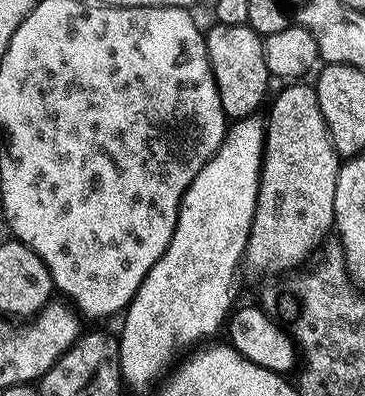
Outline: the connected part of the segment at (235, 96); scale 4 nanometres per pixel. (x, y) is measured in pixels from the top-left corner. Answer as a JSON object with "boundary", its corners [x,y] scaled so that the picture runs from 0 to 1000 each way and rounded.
{"boundary":[[[589,56],[578,78],[562,81],[564,131],[575,172],[592,205],[592,225],[603,235],[603,265],[614,275],[622,303],[649,306],[682,301],[699,288],[707,268],[734,250],[729,227],[745,212],[745,192],[734,164],[723,164],[721,91],[677,68],[674,61],[614,63]]]}

